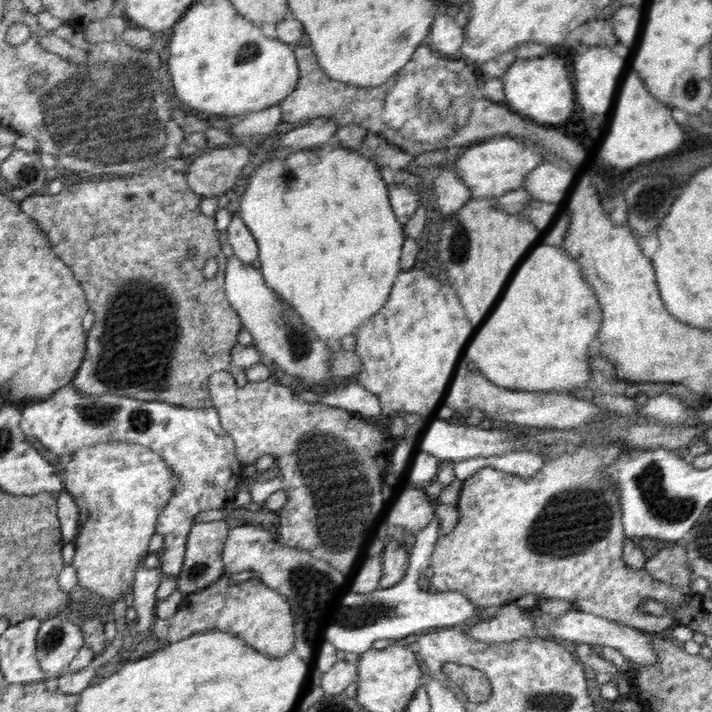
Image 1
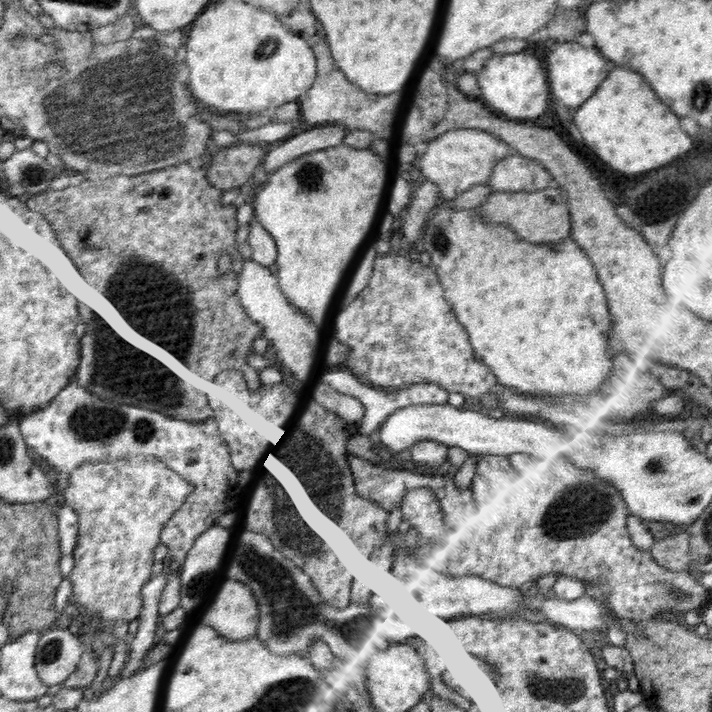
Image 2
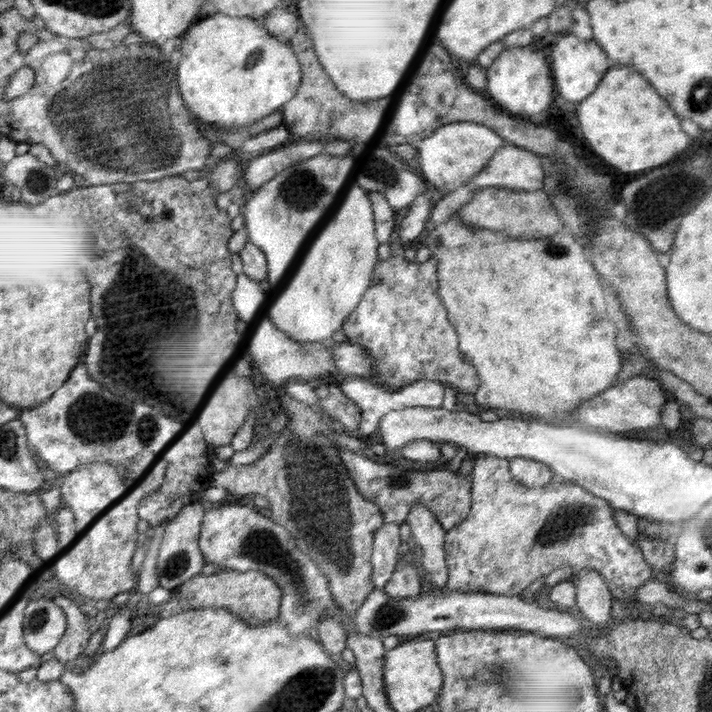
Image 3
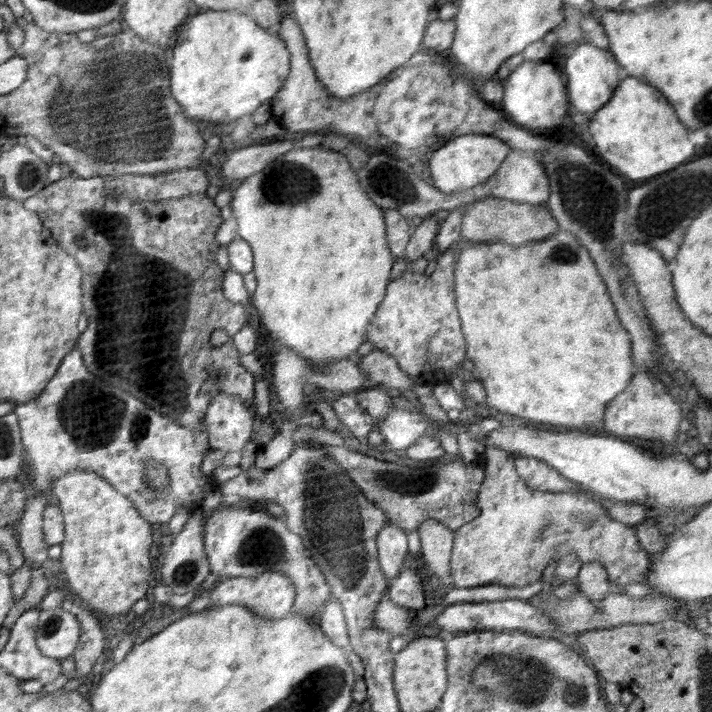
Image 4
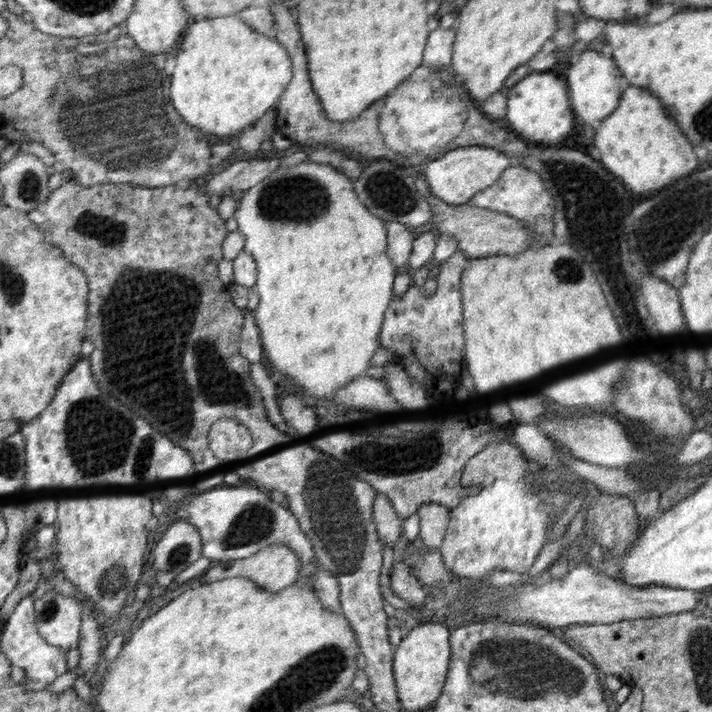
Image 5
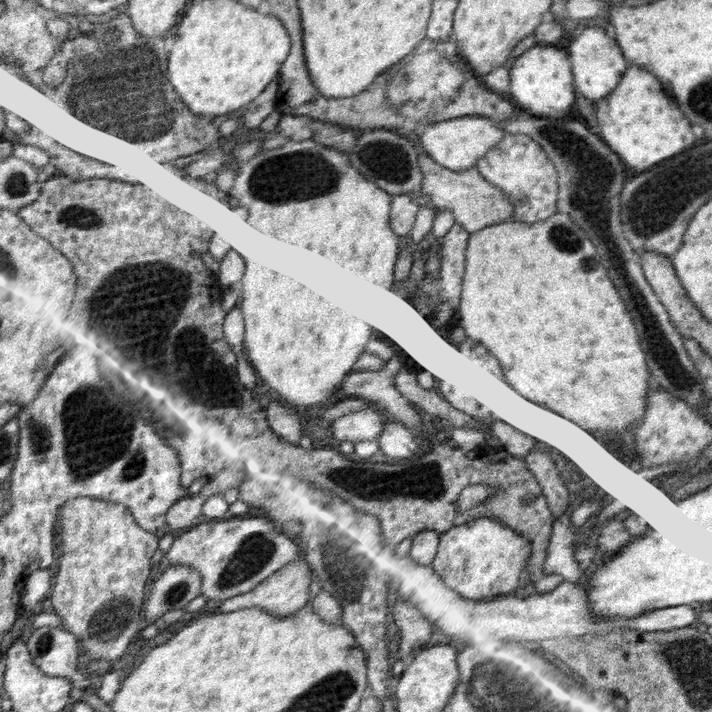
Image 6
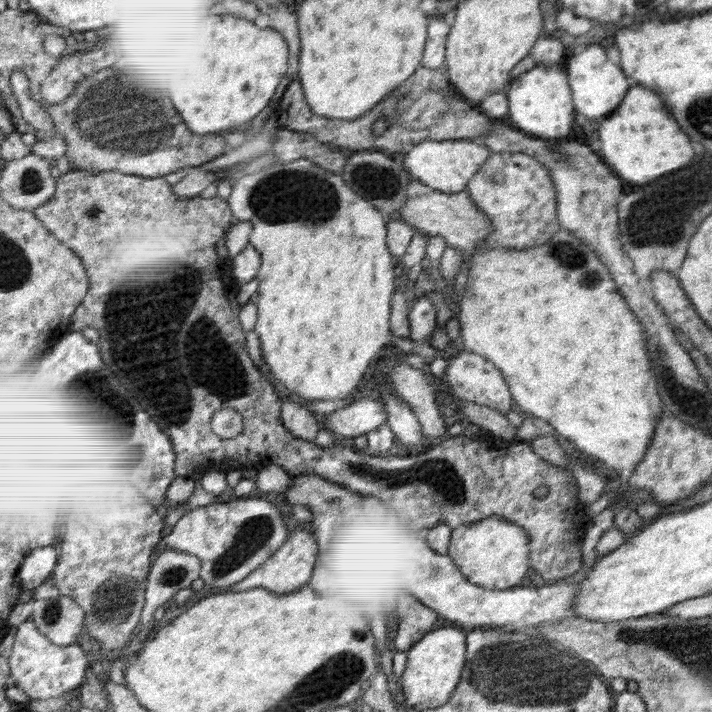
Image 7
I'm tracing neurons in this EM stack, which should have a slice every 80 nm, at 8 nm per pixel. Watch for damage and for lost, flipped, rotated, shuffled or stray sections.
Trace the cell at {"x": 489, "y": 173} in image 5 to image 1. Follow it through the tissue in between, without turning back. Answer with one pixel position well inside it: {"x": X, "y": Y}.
{"x": 490, "y": 168}

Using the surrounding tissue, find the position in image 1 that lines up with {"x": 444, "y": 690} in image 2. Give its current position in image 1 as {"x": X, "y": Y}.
{"x": 444, "y": 685}

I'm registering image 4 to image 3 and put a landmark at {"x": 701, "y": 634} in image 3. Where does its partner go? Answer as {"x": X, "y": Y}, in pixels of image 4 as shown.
{"x": 704, "y": 636}

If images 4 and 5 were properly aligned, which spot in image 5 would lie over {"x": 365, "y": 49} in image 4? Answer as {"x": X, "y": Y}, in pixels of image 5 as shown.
{"x": 367, "y": 59}

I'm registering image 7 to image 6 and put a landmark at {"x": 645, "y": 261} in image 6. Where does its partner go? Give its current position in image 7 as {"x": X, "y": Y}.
{"x": 647, "y": 272}

